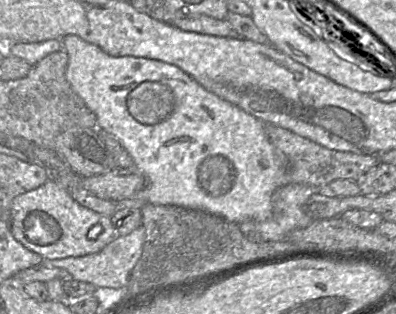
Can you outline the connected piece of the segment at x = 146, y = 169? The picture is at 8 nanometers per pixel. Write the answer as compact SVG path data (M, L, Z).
M75 35L65 36L61 39L61 43L63 50L68 55L66 78L72 89L96 115L97 128L111 134L125 148L132 157L137 171L146 178L146 186L135 194L133 198L116 202L119 208L142 208L146 203L195 208L206 210L237 224L249 220L262 222L269 218L272 212L273 193L279 187L289 183L287 183L287 161L283 154L267 138L264 122L231 102L206 90L191 76L173 64L143 57L114 57L105 53L98 46L88 43Z

